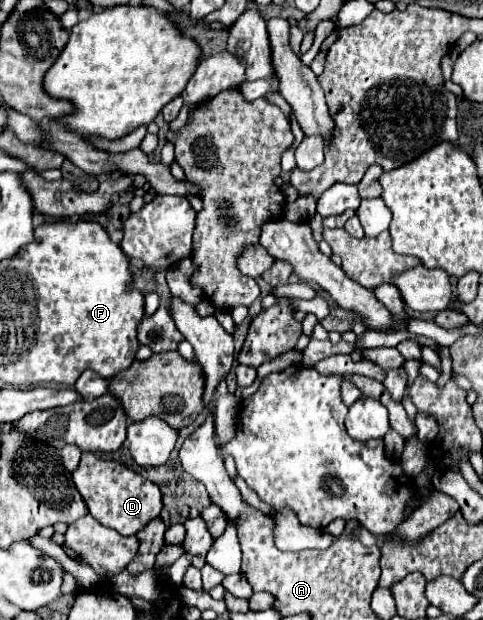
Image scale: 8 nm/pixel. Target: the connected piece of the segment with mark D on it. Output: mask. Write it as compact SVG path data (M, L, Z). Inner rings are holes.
M83 453L79 467L71 477L75 487L81 491L89 513L99 523L119 531L121 535L139 533L151 519L157 519L163 509L159 487L113 459L99 459L93 453Z

